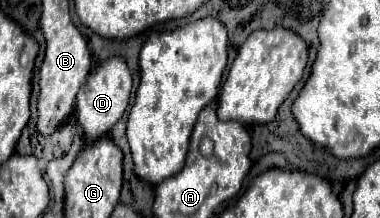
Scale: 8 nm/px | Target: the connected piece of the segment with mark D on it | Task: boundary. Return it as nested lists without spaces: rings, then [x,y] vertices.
[[[115,56],[115,58],[109,58],[103,64],[99,64],[89,74],[85,86],[77,94],[75,114],[77,114],[79,126],[83,128],[85,138],[99,140],[99,138],[107,136],[109,130],[117,124],[117,120],[127,110],[129,98],[131,98],[131,74],[129,74],[129,68],[127,68],[125,60],[121,56]]]

